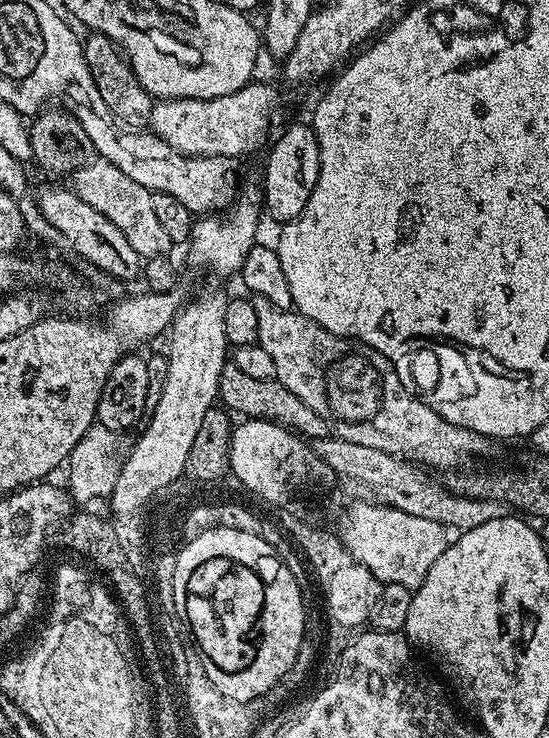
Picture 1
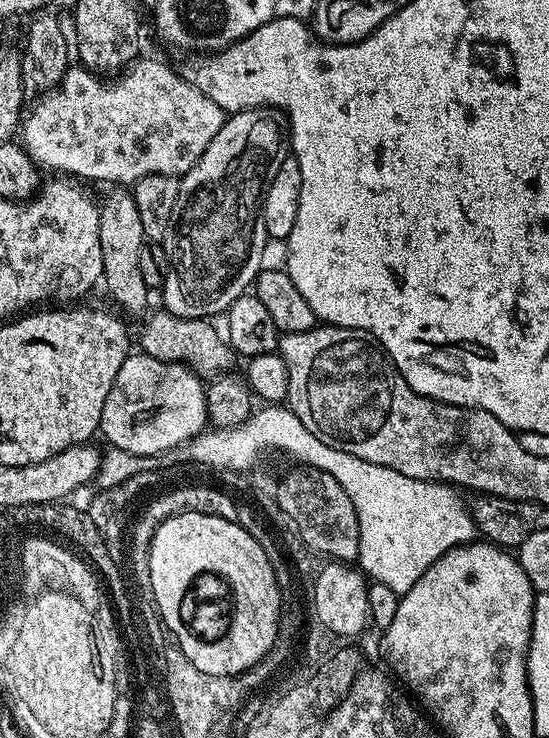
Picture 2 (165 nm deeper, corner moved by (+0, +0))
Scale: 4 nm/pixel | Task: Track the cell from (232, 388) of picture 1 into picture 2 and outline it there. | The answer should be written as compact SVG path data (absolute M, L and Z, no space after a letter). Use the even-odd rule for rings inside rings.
M159 310L153 316L143 317L144 325L140 328L139 351L147 356L158 358L171 364L187 364L201 378L217 378L227 373L233 366L234 353L225 337L215 328L211 319L191 320L176 316L173 312Z

